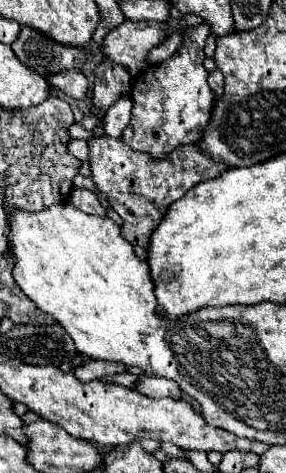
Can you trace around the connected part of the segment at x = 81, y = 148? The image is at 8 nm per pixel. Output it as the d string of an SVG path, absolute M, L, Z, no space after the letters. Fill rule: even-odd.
M72 140L72 142L70 142L70 154L76 156L78 160L82 160L82 162L90 162L88 142L86 142L86 140Z

